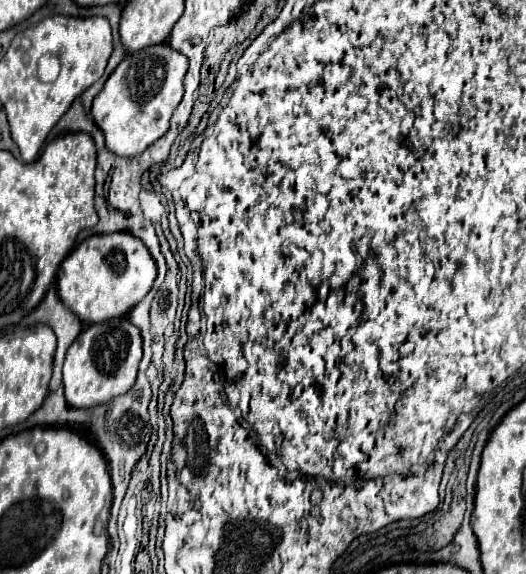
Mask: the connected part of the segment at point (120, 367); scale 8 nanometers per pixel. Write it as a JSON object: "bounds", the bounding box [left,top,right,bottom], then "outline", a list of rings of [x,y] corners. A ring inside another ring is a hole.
{"bounds":[63,317,141,409],"outline":[[[125,317],[85,327],[69,345],[63,365],[65,399],[75,409],[109,403],[131,389],[141,361],[141,333]]]}

